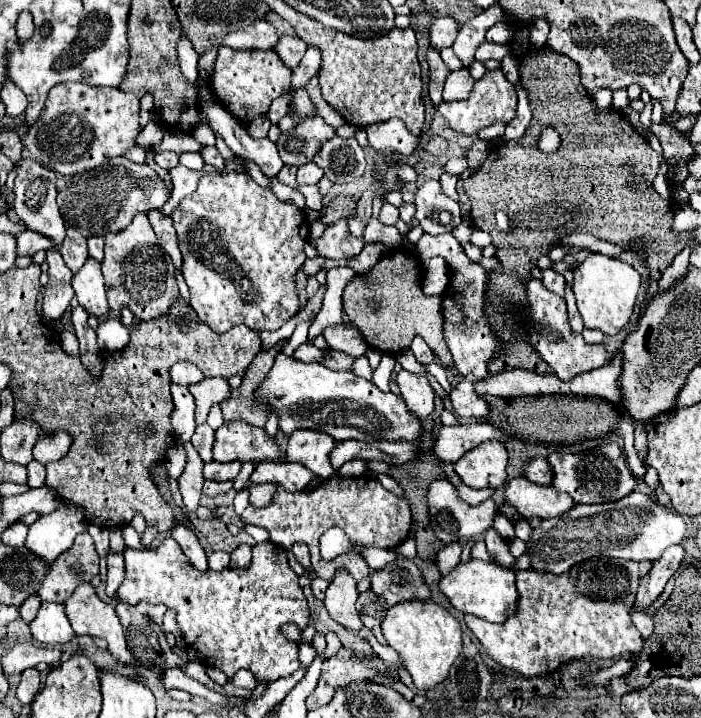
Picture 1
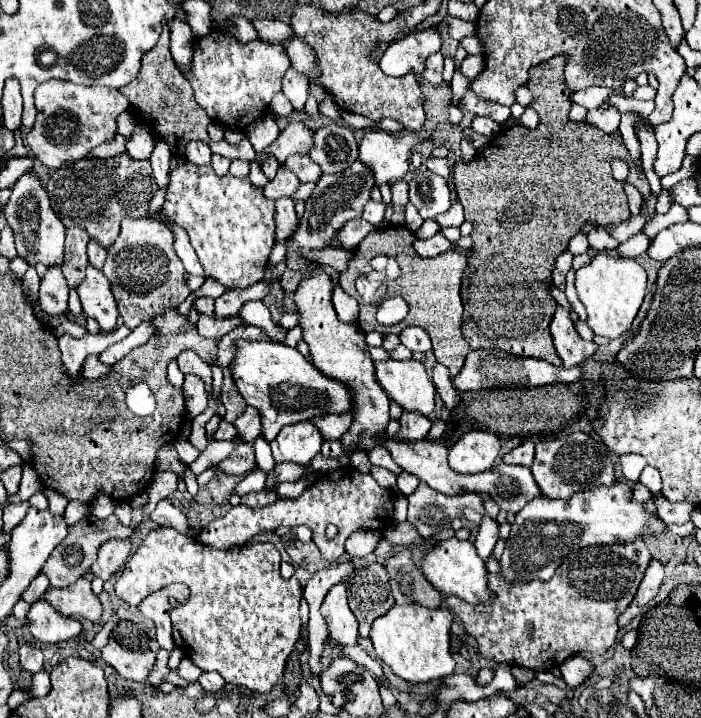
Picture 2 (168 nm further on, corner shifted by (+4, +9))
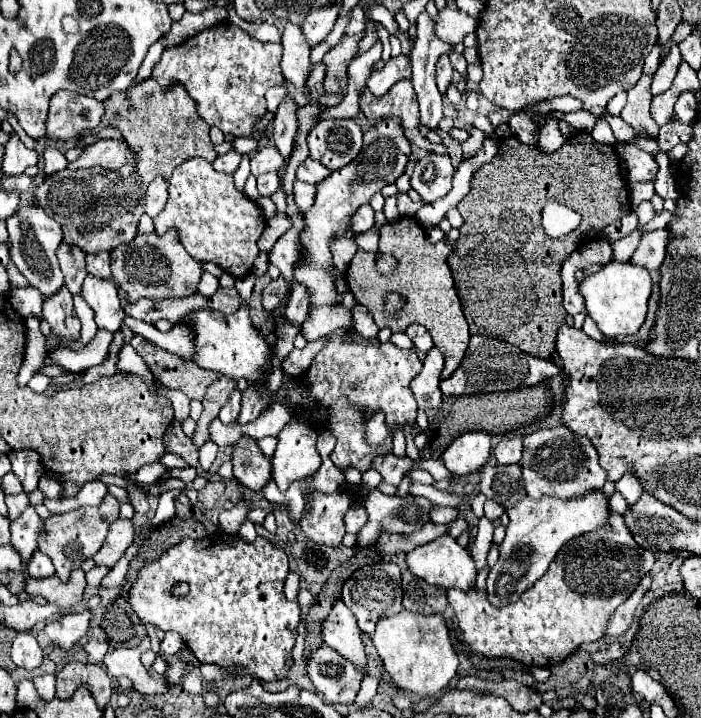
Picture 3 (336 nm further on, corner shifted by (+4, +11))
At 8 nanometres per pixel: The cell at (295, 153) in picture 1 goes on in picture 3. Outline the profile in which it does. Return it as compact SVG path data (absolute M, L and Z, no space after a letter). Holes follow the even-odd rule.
M261 147L257 149L255 157L251 159L251 175L257 177L261 173L269 173L269 171L279 171L279 167L283 165L283 157L279 155L277 149L271 147Z

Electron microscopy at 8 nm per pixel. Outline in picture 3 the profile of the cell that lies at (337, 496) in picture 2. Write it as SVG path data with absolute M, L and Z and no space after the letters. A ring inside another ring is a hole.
M317 491L311 495L311 511L303 513L299 527L315 543L337 547L341 545L341 539L345 535L343 517L351 503L353 499L345 491L337 491L331 495Z

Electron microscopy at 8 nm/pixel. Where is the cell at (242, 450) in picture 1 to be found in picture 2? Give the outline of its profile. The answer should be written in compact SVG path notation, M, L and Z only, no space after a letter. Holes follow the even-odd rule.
M235 435L235 439L231 439L231 441L211 441L207 445L207 449L201 451L201 455L189 465L191 471L195 475L199 475L201 471L205 471L205 469L221 463L231 453L231 449L235 449L239 443L243 443L241 435Z

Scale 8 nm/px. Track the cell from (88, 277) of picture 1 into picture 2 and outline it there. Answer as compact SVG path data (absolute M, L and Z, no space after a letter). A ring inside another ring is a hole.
M87 265L85 279L77 285L77 293L83 305L83 313L93 317L103 331L113 331L117 323L117 305L107 277L93 265Z

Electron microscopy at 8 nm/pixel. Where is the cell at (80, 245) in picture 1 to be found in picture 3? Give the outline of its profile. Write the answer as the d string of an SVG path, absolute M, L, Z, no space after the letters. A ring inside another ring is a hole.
M61 243L57 249L57 259L61 265L61 271L65 275L65 287L77 295L81 293L81 285L83 279L87 277L87 269L85 269L85 253L81 249L77 249L75 245L65 245Z

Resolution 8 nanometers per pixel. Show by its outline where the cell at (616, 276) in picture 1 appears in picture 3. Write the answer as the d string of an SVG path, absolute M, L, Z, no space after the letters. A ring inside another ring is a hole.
M609 263L599 273L587 275L585 281L581 281L581 293L585 297L587 313L595 319L599 329L609 337L621 337L621 335L635 335L647 317L647 301L651 297L651 277L649 271L643 271L631 263L617 265Z

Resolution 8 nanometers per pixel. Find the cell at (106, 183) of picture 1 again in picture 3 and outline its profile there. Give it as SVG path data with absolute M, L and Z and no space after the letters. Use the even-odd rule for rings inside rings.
M123 165L117 173L105 173L103 169L63 169L37 185L31 195L35 207L41 207L49 217L59 221L67 245L77 245L83 253L99 253L129 243L137 235L145 189L137 169Z

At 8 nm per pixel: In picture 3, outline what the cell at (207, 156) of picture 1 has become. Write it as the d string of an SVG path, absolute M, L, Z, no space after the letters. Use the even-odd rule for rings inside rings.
M229 151L225 155L219 155L215 161L213 161L213 169L219 171L219 173L235 173L239 163L241 163L241 153L237 151Z

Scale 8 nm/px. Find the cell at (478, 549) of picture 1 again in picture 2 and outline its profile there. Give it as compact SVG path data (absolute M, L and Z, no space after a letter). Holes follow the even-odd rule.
M483 515L483 523L475 537L475 547L481 559L487 559L499 539L499 523L493 521L489 515Z

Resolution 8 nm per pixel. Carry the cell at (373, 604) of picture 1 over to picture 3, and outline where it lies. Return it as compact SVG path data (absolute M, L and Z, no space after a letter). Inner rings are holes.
M373 563L353 573L353 577L343 585L343 603L357 617L357 625L363 633L373 633L375 623L381 617L391 617L399 613L401 607L401 571L395 563Z

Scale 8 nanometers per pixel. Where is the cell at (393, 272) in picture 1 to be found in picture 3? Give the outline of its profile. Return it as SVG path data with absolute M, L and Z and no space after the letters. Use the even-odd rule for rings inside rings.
M401 217L397 223L385 223L379 227L379 253L393 255L397 259L397 269L390 275L378 274L375 267L377 253L358 250L345 273L351 293L355 295L357 303L369 309L379 327L389 327L393 333L405 331L411 323L427 327L435 347L445 357L441 379L447 379L459 367L471 337L447 265L447 255L451 253L451 247L447 247L445 241L429 243L425 237L425 227L415 217ZM387 293L403 295L407 299L405 307L393 315L385 313L383 307Z

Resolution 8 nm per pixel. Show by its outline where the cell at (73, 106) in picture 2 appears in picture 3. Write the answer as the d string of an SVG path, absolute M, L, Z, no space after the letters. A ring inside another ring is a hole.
M59 91L51 99L47 135L53 141L71 141L85 131L97 129L103 117L103 103L91 97Z

